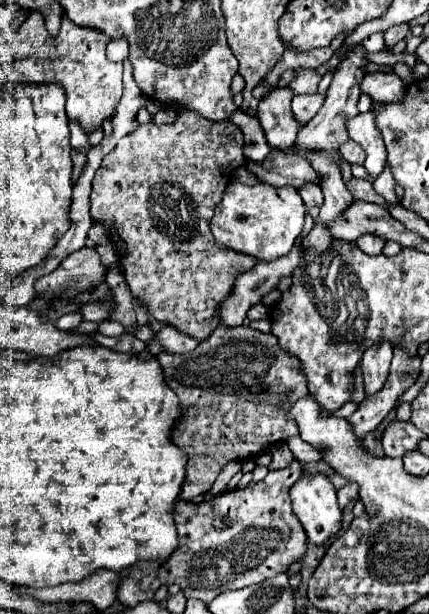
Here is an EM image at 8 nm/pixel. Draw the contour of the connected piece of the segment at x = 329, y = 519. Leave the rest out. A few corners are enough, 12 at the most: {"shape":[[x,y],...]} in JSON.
{"shape":[[327,476],[291,486],[293,512],[323,544],[341,528],[335,486]]}

